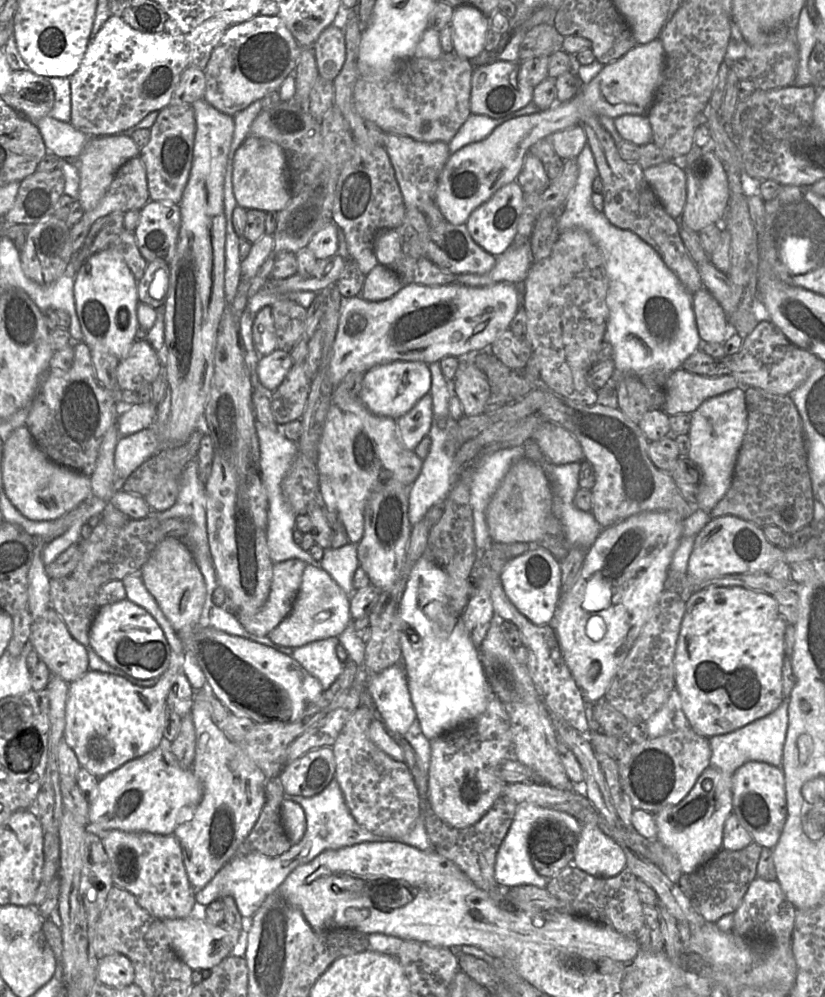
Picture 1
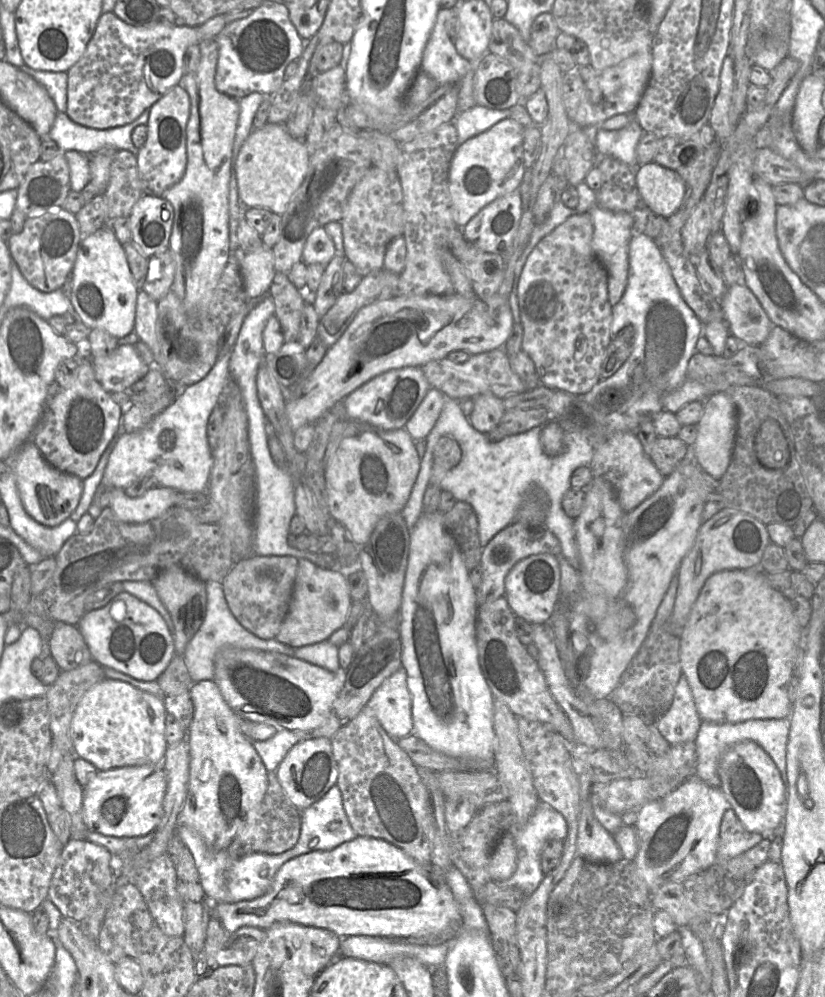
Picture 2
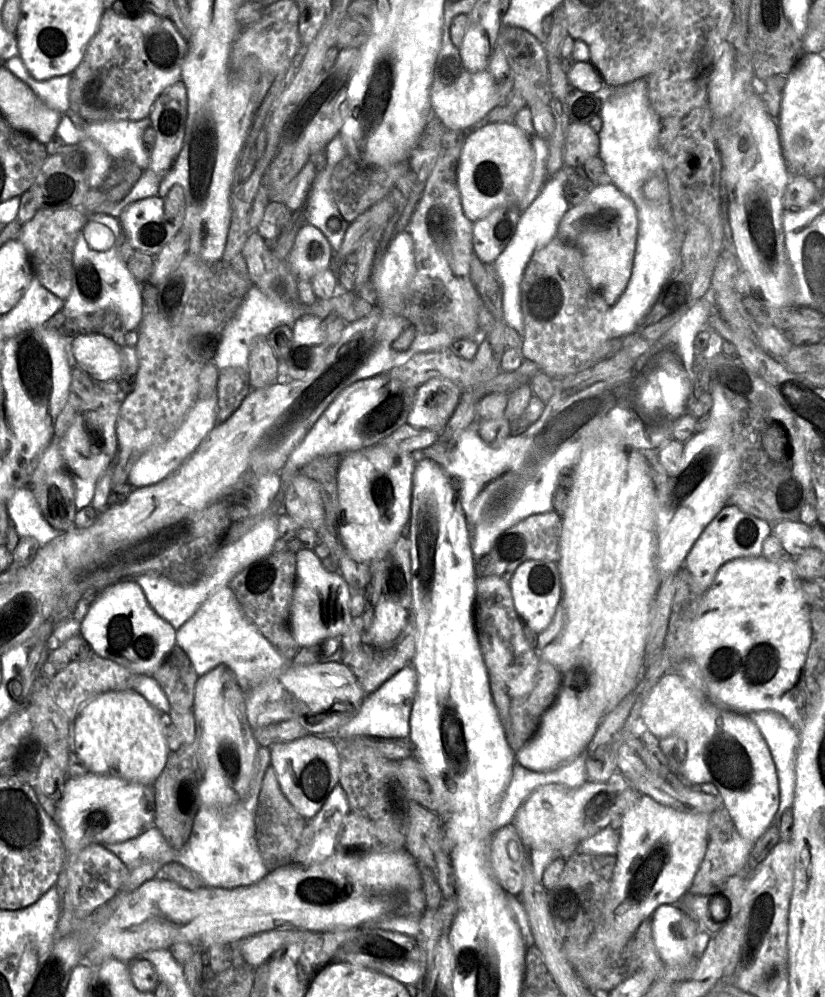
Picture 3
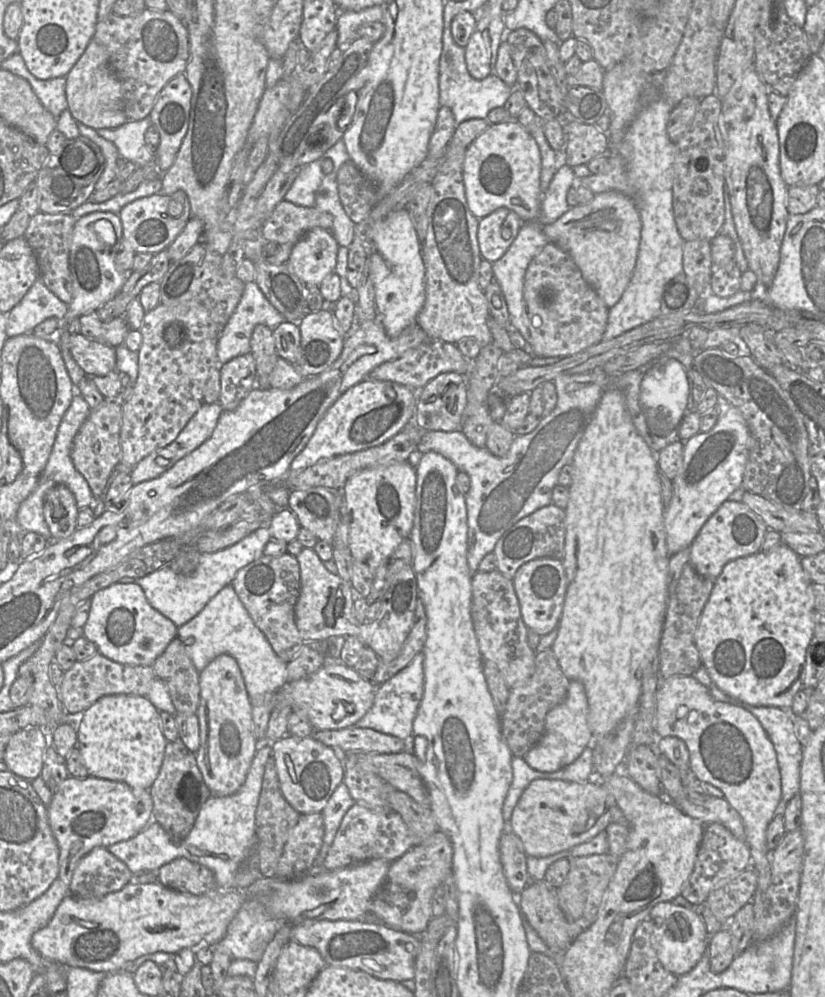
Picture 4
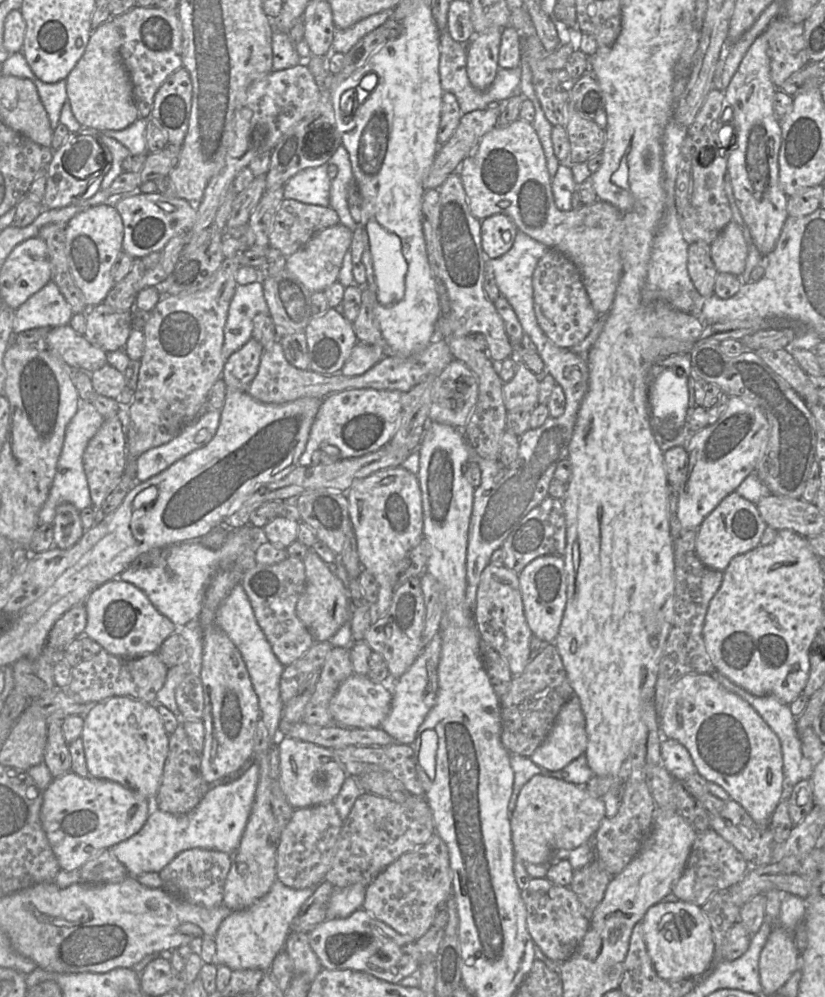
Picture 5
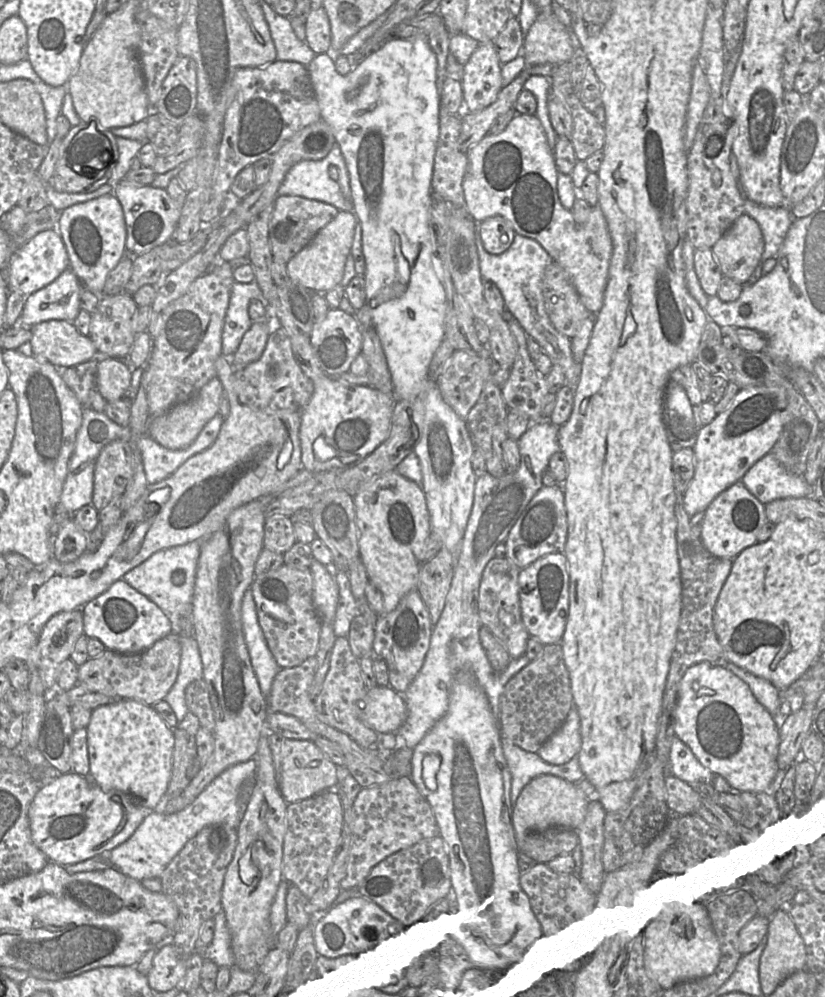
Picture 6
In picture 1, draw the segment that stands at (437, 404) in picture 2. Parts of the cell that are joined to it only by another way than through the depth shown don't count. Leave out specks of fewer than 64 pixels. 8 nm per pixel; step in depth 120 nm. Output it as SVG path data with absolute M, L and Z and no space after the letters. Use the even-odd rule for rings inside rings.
M429 393L396 421L399 437L403 445L414 451L422 439L428 436L433 420L433 399Z

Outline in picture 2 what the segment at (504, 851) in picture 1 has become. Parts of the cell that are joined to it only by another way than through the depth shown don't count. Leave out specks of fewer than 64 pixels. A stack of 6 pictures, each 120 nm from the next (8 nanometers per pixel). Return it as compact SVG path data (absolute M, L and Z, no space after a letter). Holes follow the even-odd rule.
M540 803L528 822L522 827L514 827L512 833L518 852L517 869L509 879L496 883L515 887L527 898L538 888L545 876L541 869L541 851L545 842L550 839L565 840L568 836L568 824L559 812Z

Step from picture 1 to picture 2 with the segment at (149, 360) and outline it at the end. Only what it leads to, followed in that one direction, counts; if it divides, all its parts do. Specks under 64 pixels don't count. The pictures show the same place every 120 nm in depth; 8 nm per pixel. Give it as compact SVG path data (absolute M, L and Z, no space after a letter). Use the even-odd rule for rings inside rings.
M119 344L109 355L90 357L96 379L109 393L122 392L149 370L137 349L132 344Z

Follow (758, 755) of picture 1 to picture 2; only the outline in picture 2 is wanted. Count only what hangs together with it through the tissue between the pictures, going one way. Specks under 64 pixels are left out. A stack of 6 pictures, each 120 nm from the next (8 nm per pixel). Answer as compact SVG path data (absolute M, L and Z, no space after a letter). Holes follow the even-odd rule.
M789 717L781 719L753 719L737 723L701 721L695 740L697 753L695 776L711 787L720 788L721 779L718 773L718 765L722 754L737 743L753 741L760 745L775 762L781 774L788 799L786 749L790 726L791 720Z

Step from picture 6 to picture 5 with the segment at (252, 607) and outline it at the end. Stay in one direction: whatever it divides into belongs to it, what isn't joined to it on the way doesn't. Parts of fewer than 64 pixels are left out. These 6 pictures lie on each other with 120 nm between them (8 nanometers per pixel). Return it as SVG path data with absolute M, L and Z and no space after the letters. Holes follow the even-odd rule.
M237 584L217 613L217 624L238 648L245 662L253 688L258 696L260 718L267 727L270 748L280 738L279 723L284 703L280 698L280 679L285 666L274 655L263 631L259 627L248 596L241 584Z

